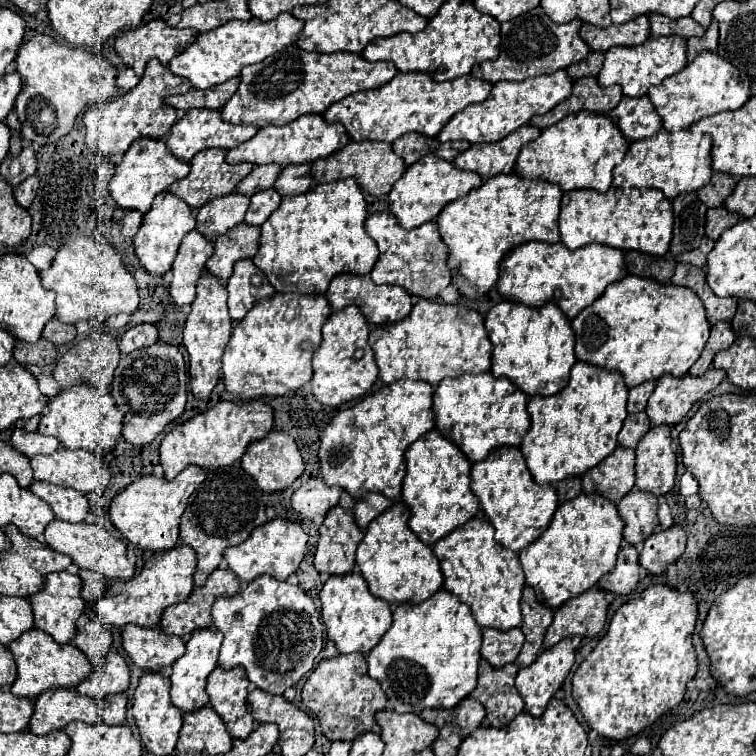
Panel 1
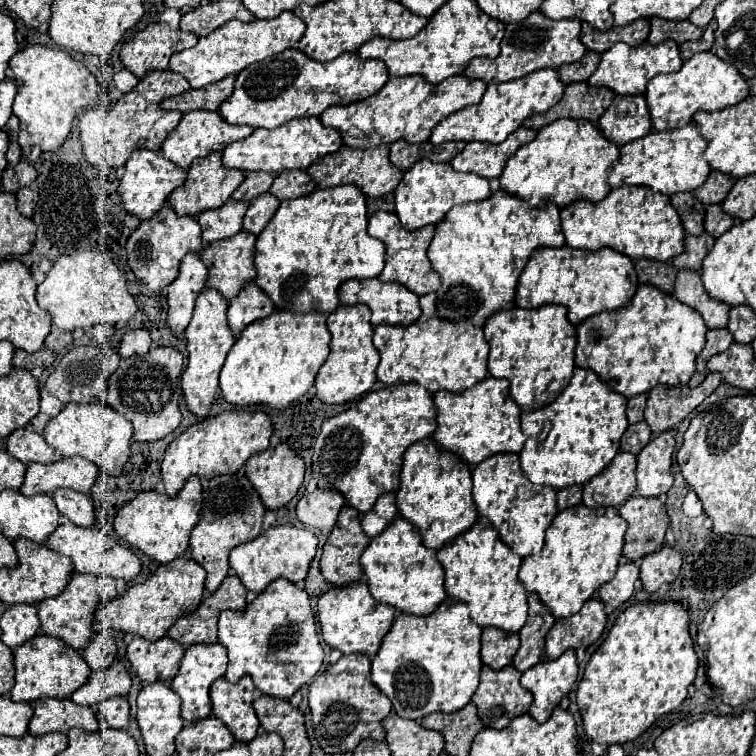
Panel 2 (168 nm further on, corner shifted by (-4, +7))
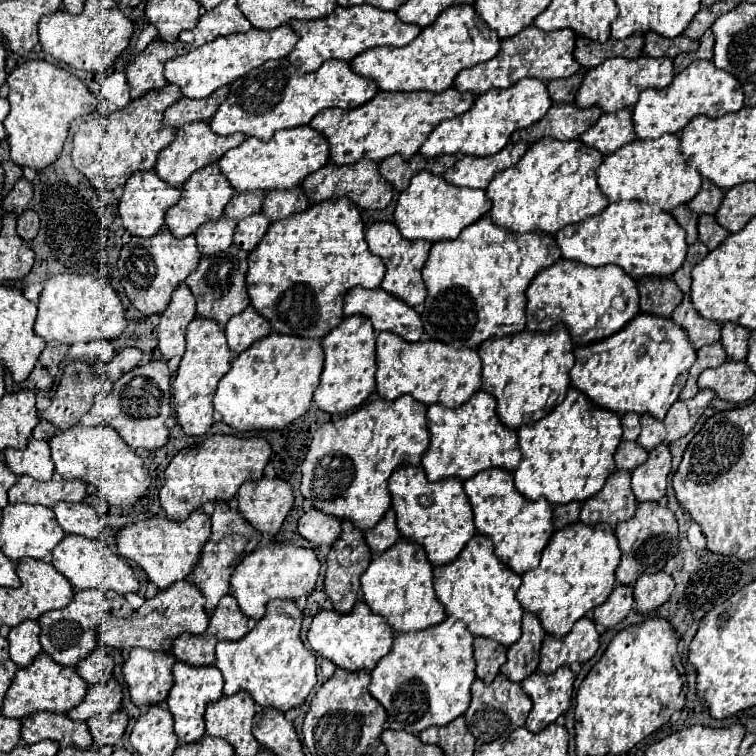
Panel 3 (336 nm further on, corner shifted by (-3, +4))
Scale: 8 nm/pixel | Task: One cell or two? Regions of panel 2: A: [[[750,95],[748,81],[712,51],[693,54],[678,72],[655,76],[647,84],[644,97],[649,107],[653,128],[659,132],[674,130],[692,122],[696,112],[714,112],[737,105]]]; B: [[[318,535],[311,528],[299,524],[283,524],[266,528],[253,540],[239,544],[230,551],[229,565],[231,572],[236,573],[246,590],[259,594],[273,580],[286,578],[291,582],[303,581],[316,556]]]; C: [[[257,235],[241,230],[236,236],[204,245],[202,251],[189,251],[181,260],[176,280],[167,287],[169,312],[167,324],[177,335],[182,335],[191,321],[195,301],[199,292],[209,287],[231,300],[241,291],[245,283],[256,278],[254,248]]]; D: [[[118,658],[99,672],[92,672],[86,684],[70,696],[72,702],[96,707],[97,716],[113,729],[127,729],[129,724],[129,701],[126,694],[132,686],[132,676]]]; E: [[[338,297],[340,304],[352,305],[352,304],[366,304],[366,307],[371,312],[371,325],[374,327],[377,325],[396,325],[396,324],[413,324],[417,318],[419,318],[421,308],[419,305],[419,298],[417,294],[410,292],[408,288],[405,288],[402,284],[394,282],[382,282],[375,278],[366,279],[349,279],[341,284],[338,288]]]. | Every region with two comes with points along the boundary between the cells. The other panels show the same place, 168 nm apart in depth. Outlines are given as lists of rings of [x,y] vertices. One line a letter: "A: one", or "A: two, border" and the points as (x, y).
A: one
B: one
C: two, border (201, 251), (201, 262), (207, 272), (205, 277), (206, 286)
D: two, border (125, 696), (115, 695), (103, 699), (95, 706)
E: one

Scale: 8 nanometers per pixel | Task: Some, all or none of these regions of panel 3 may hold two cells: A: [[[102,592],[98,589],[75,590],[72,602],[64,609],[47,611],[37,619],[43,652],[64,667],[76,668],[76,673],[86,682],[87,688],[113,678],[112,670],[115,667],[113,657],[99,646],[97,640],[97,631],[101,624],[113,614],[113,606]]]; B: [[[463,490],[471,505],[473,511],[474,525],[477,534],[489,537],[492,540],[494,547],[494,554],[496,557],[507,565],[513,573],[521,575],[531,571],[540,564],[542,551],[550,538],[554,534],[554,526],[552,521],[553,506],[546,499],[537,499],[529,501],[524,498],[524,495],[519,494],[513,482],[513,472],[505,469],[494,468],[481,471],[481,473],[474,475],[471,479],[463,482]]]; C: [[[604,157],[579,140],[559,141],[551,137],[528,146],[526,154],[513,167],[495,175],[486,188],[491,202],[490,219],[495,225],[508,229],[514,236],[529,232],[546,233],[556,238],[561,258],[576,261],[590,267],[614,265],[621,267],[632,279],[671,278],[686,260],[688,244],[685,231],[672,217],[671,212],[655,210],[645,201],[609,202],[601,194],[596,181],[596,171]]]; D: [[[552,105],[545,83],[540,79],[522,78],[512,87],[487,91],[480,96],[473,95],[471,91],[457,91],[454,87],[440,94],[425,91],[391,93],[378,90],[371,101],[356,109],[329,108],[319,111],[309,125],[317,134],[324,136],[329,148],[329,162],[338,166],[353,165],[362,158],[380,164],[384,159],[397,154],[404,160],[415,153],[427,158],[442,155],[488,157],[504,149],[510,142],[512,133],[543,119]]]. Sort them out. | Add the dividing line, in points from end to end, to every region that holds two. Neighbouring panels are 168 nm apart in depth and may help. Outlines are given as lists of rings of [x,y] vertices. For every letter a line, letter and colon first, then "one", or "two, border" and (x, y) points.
A: two, border (98, 647), (92, 650), (75, 667)
B: one
C: two, border (609, 202), (598, 214), (563, 226), (554, 235)
D: two, border (477, 96), (463, 113), (442, 120), (423, 141), (417, 152)

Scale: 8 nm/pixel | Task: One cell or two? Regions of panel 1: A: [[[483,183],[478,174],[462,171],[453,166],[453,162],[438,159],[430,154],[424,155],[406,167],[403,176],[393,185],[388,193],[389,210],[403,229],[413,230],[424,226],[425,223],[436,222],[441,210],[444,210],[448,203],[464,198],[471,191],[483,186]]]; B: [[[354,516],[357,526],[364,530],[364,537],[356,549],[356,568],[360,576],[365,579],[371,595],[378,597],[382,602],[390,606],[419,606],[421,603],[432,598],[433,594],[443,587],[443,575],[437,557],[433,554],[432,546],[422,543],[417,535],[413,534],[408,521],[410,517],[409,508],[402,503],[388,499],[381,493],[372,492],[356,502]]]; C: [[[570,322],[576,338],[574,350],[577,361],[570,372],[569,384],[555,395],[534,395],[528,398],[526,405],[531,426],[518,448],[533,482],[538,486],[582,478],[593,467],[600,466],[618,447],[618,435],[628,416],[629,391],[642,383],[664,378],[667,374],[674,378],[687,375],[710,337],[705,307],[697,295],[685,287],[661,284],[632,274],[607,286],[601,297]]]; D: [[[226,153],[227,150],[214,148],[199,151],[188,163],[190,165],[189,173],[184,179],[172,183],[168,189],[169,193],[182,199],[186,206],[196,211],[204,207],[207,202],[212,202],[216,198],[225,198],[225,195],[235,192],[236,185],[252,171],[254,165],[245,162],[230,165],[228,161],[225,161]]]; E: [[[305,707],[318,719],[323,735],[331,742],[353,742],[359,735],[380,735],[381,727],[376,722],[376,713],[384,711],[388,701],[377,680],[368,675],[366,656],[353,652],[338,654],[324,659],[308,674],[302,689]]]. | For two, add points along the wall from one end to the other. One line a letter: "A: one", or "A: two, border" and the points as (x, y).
A: one
B: two, border (395, 501), (379, 514), (366, 527), (366, 530)
C: two, border (577, 361), (588, 362), (601, 369), (616, 371), (621, 375), (624, 384), (630, 389)
D: one
E: one

